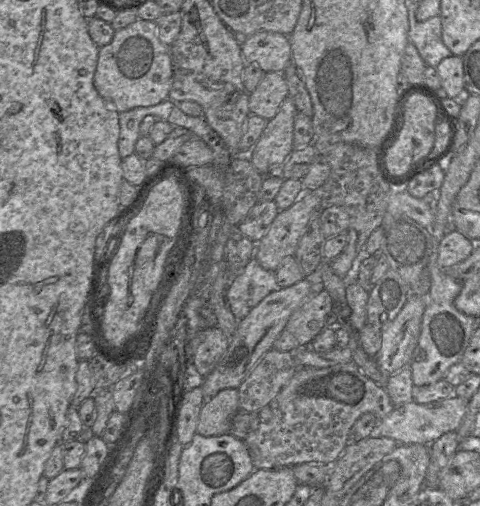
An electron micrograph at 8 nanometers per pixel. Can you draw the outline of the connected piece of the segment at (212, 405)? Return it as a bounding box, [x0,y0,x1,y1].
[196,388,239,437]

